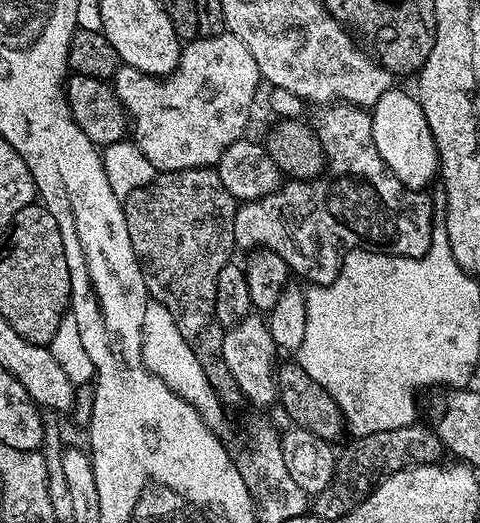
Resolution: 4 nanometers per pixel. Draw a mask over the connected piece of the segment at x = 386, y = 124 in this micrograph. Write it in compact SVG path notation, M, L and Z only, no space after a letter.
M391 89L371 108L371 133L373 144L399 182L412 184L416 189L428 188L428 183L438 178L437 146L431 137L427 117L412 94Z

